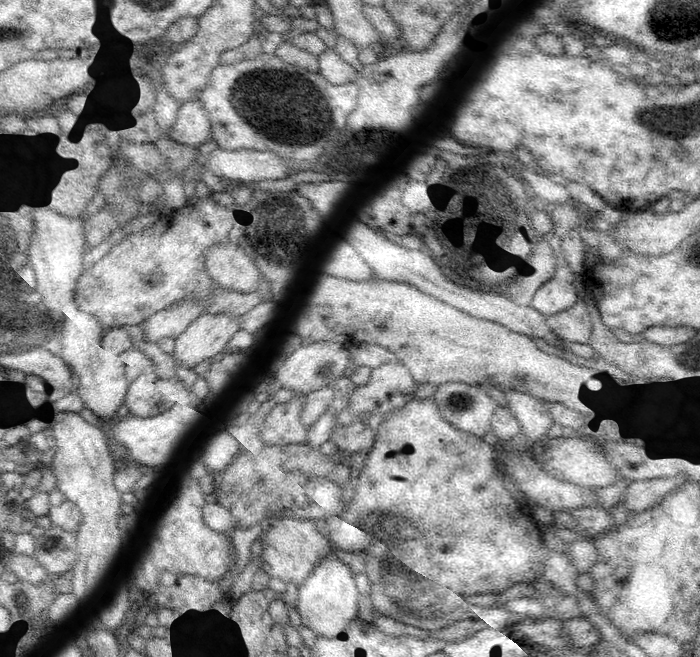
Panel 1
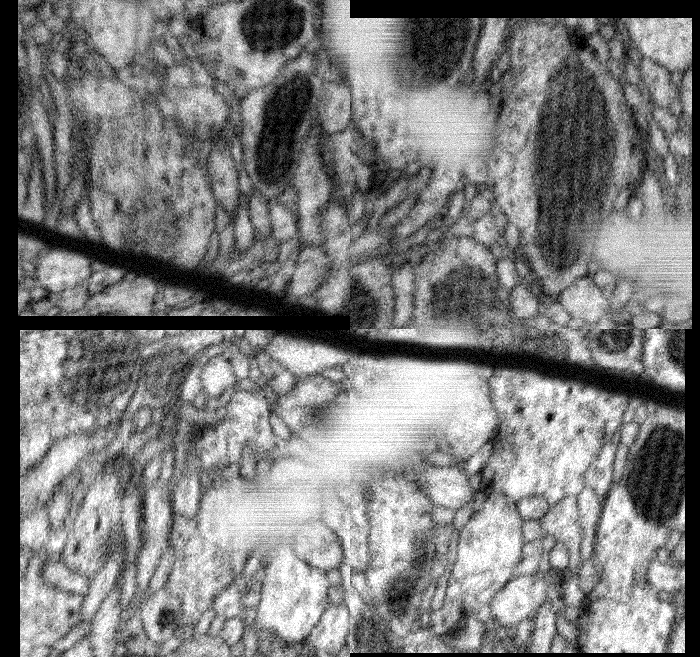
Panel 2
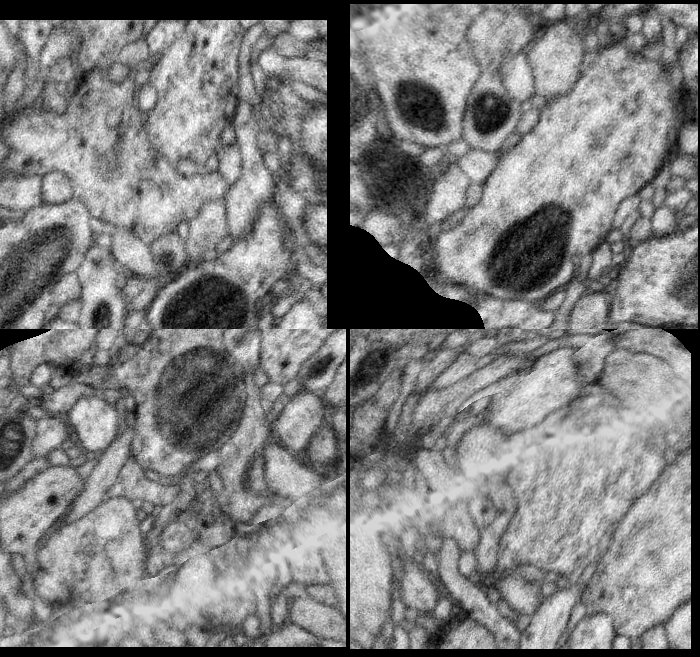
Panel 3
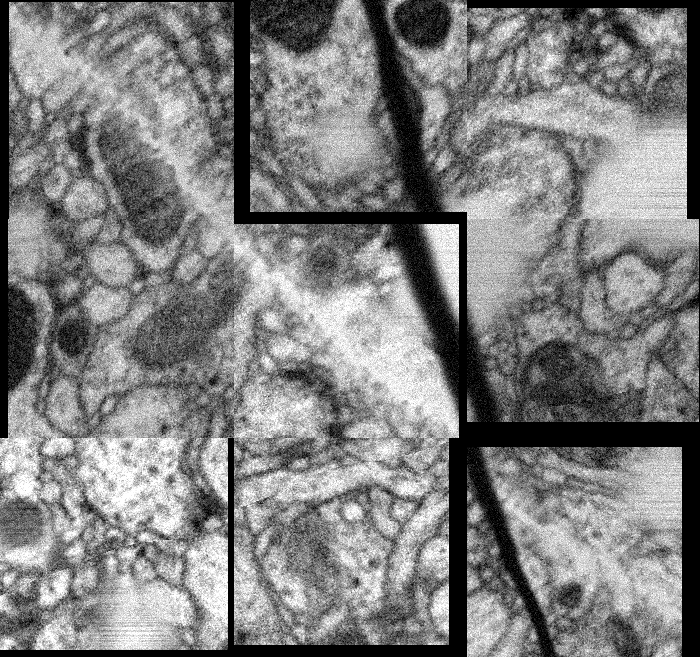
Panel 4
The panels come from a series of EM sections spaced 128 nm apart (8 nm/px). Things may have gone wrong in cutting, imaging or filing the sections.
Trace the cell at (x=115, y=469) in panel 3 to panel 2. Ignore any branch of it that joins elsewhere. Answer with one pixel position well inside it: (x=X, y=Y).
(x=70, y=300)

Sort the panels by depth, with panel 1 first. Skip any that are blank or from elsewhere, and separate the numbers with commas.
1, 2, 4, 3

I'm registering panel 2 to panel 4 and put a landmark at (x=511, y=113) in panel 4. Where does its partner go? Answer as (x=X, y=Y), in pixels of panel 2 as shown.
(x=145, y=96)

